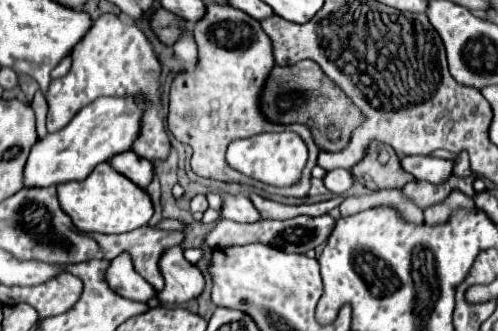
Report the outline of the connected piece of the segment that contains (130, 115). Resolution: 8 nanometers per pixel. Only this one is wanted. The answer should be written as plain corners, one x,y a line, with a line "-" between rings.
100,97
86,105
64,129
48,133
34,143
24,167
24,187
52,187
68,181
84,181
98,163
110,161
116,153
130,149
130,143
134,143
140,131
140,115
142,109
132,97

